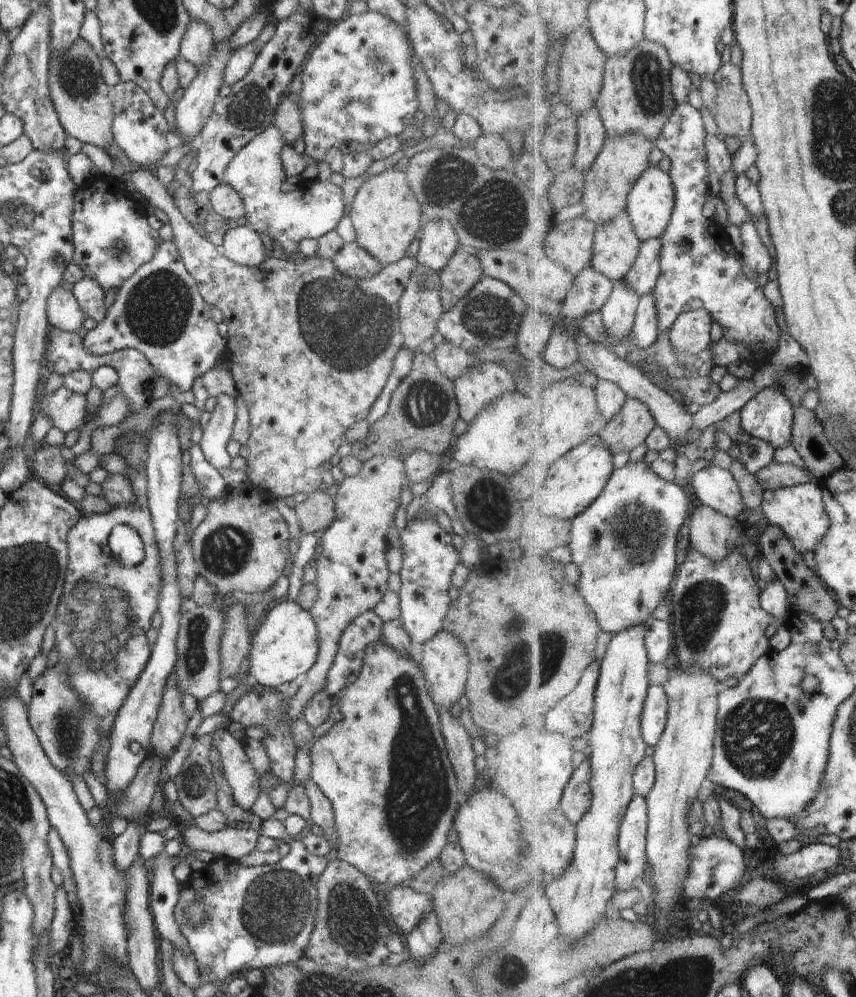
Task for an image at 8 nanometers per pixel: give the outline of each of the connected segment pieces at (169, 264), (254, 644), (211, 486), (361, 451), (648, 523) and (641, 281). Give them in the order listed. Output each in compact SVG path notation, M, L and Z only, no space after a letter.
M174 238L159 240L154 257L142 264L117 289L114 304L98 317L98 325L88 331L83 339L84 348L94 355L132 348L142 352L151 363L159 377L164 377L179 388L179 396L188 399L191 387L197 377L211 370L218 362L220 354L225 354L227 340L217 330L217 324L211 316L211 307L200 296L194 278L185 268Z
M296 601L278 602L263 617L251 640L248 654L249 684L257 683L273 690L283 689L288 683L308 670L316 663L319 652L318 632L308 611L303 610Z
M193 445L189 451L192 459L189 465L196 477L201 494L211 499L222 496L228 487L220 472L208 464L198 445Z
M416 352L412 371L392 394L389 412L384 419L371 424L369 436L353 444L351 454L363 462L383 455L404 461L417 451L442 455L454 444L454 429L459 419L459 409L454 391L454 381L437 370L431 355Z
M646 462L632 464L629 463L624 469L617 469L612 476L611 482L608 484L607 490L604 490L602 497L584 514L573 521L573 536L572 541L565 550L564 556L580 570L581 581L579 582L580 593L584 594L584 599L588 605L596 612L596 617L599 619L601 626L604 626L604 631L609 631L612 634L623 632L629 627L644 625L652 618L652 614L656 612L656 608L666 600L668 590L675 585L678 572L678 552L676 552L676 542L678 540L678 532L682 530L686 518L690 518L692 514L692 503L688 500L688 494L678 486L664 478L660 478Z
M651 239L643 244L643 250L632 273L625 282L642 298L654 293L661 276L663 241Z

